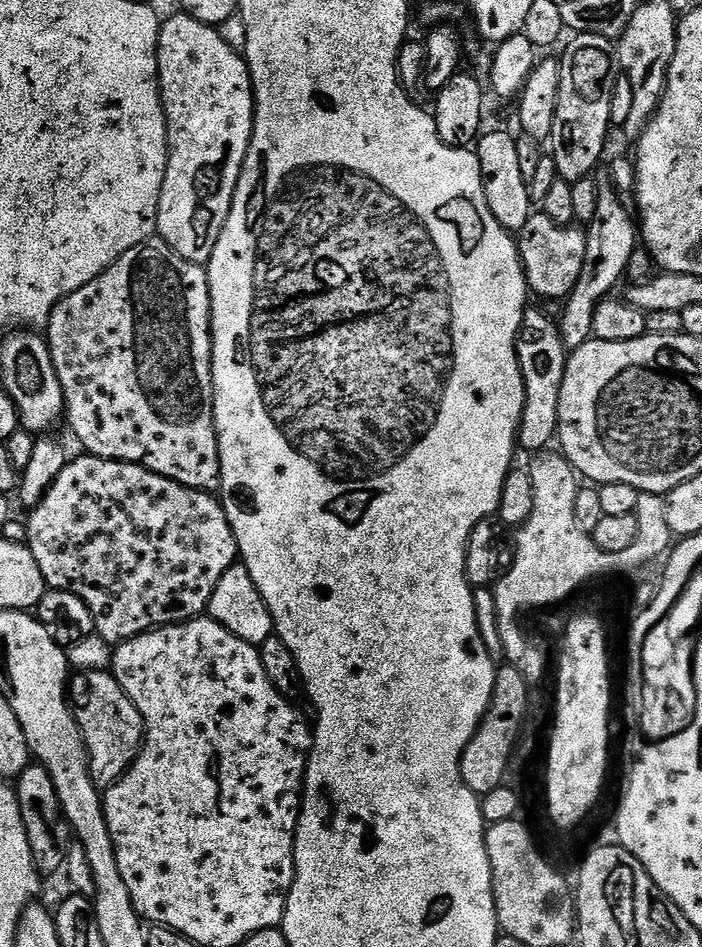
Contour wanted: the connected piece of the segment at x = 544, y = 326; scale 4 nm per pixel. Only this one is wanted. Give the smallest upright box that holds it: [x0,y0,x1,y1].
[516,306,569,454]

